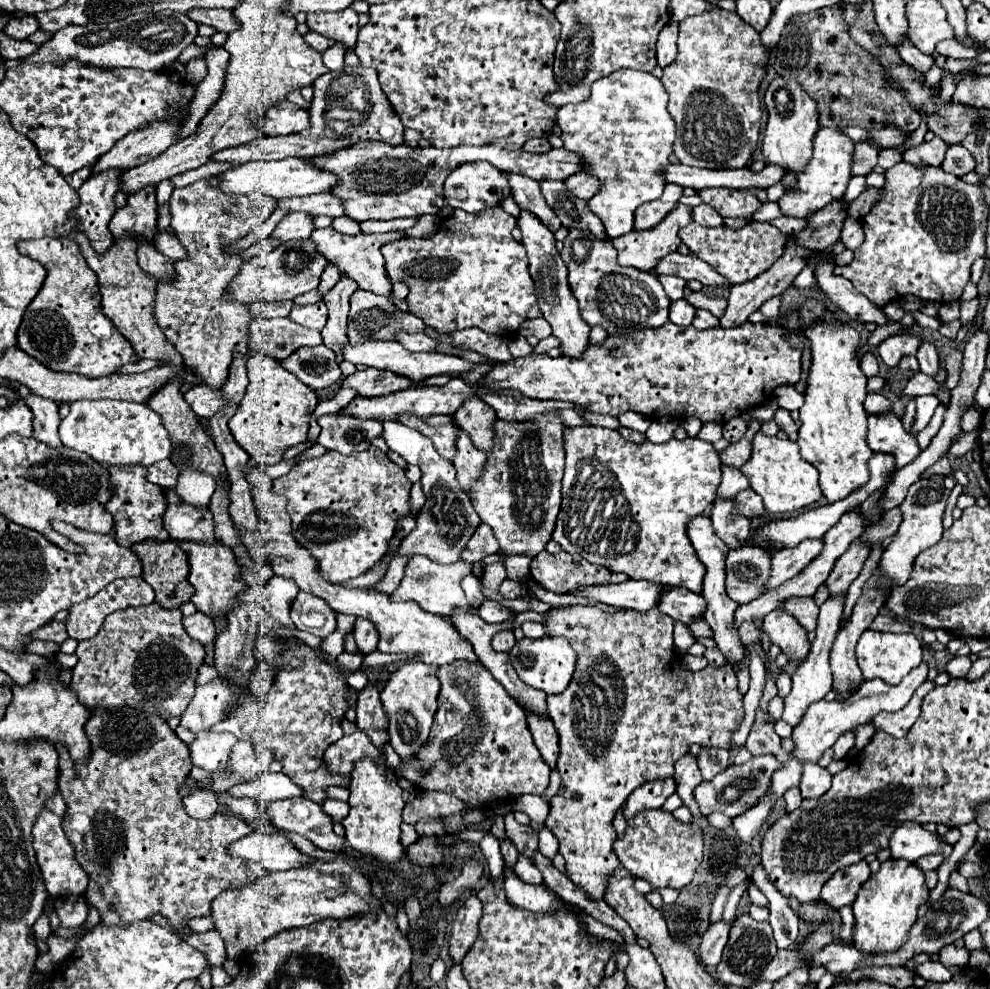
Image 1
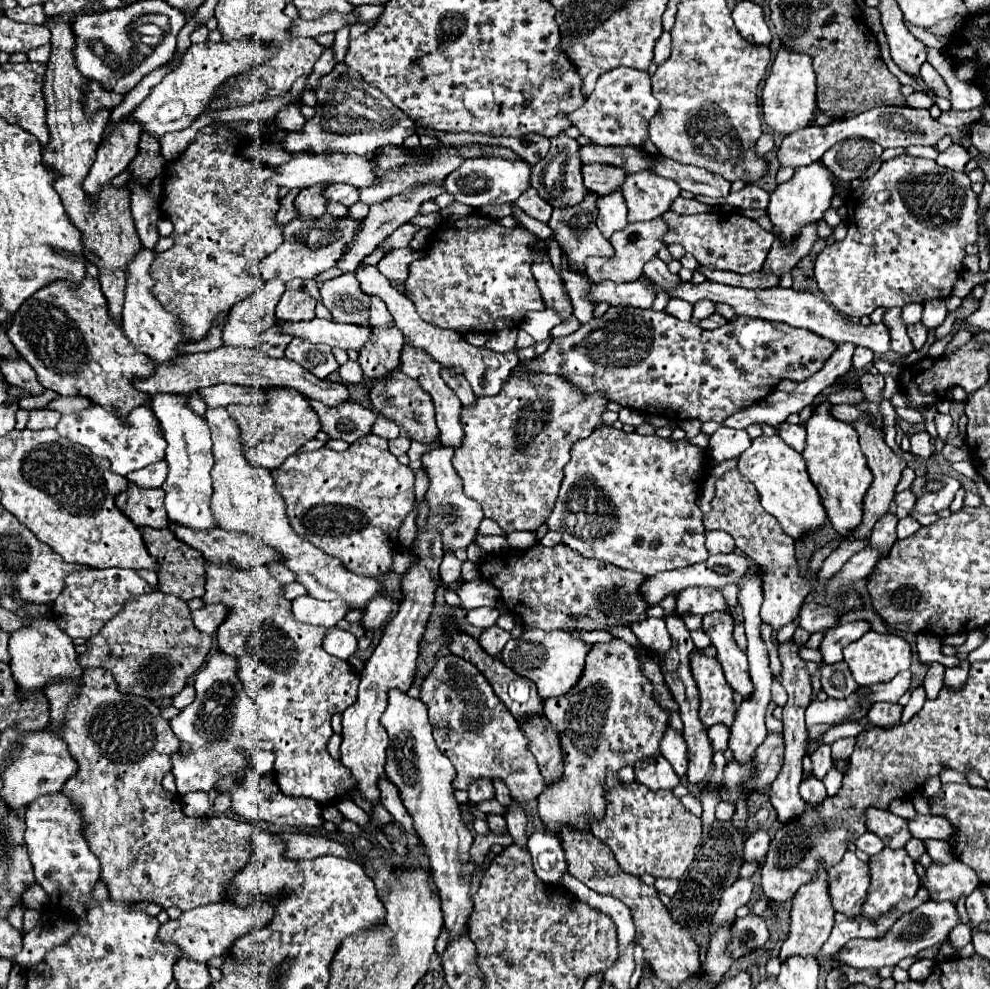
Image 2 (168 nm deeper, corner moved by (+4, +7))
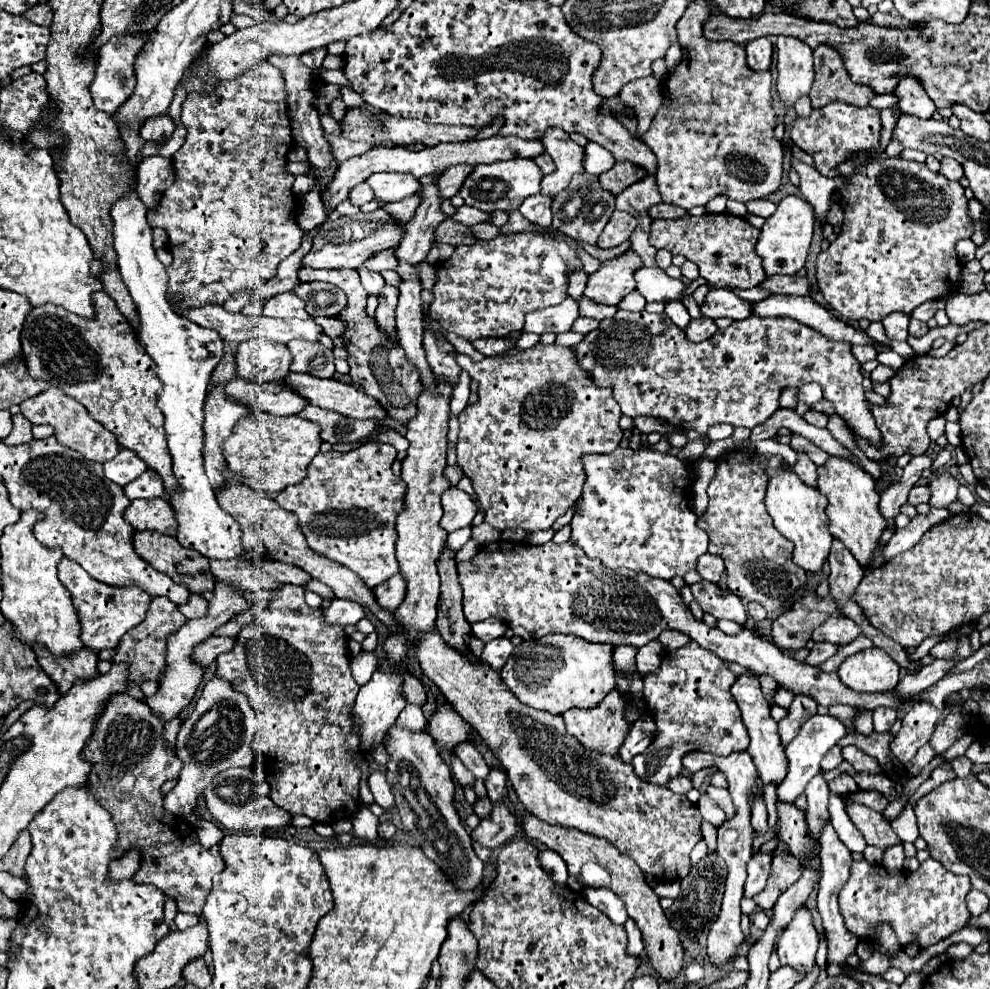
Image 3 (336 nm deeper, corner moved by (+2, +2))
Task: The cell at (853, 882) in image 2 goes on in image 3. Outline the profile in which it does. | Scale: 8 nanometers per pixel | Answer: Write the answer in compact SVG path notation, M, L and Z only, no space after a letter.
M934 858L922 862L916 872L902 872L902 876L890 876L882 866L872 866L862 860L852 862L850 878L838 896L838 904L846 920L846 928L862 940L870 936L870 928L874 924L888 922L898 934L902 946L910 940L910 936L914 936L914 932L918 932L922 948L928 948L964 928L970 918L966 908L966 894L970 890L972 884L968 876L952 874Z

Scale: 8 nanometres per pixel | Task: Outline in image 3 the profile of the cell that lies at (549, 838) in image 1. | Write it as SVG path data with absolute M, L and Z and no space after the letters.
M542 848L538 852L538 862L542 866L542 870L546 874L550 874L550 878L556 882L556 884L566 884L568 880L568 870L566 870L566 862L554 852L554 850L548 850L548 848Z

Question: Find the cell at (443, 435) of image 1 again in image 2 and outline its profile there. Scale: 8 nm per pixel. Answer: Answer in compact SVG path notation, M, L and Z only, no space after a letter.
M396 367L396 371L392 371L392 375L386 375L384 379L370 383L370 401L380 415L396 421L408 433L410 439L426 443L426 445L434 443L434 439L438 435L438 427L436 427L436 421L434 421L432 399L420 387L420 383L416 383L414 379L408 379L408 375L404 375L400 371L400 367Z

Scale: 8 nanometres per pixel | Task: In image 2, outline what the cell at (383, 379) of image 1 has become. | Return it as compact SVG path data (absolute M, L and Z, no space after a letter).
M396 325L392 327L372 327L372 343L360 351L358 363L366 379L382 379L386 373L400 365L400 351L404 345L404 335Z

